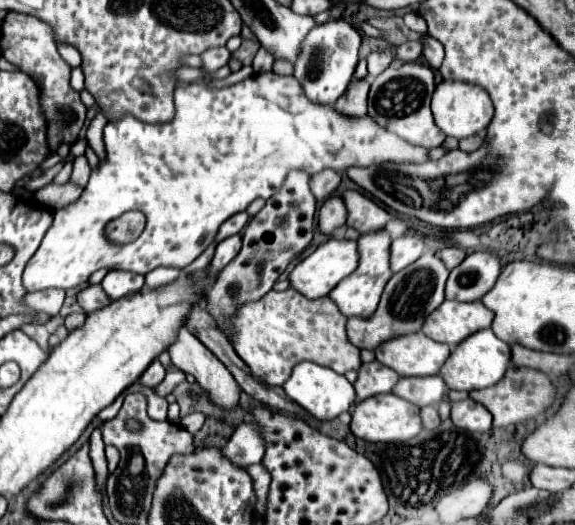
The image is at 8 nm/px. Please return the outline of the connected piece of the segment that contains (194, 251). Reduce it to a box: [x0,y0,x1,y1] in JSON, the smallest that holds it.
[23,47,445,291]

